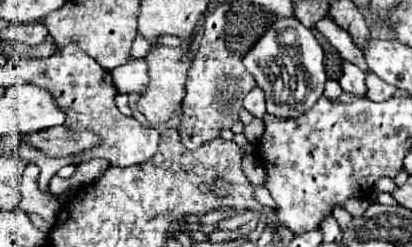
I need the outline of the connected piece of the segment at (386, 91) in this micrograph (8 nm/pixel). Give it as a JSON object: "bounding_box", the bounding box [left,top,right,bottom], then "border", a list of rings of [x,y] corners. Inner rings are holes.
{"bounding_box":[366,72,396,102],"border":[[[368,72],[366,84],[368,84],[368,98],[374,100],[374,102],[384,102],[384,100],[392,98],[394,92],[396,92],[394,86],[390,86],[382,78],[378,78],[374,72]]]}

